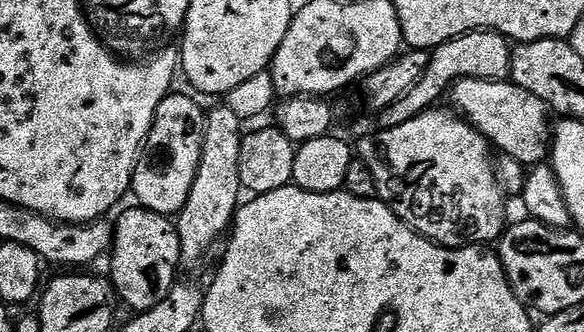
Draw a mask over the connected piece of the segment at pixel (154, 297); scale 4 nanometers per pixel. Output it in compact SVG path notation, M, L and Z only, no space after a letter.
M131 207L114 220L110 283L119 303L124 303L126 307L133 308L133 313L139 314L158 306L158 302L170 294L178 279L176 267L182 264L180 229L169 217L151 212L149 208Z

